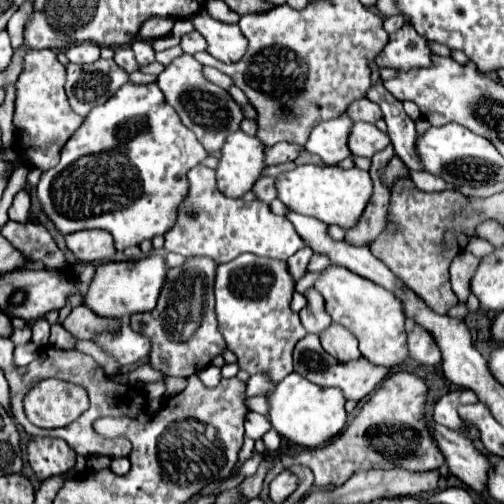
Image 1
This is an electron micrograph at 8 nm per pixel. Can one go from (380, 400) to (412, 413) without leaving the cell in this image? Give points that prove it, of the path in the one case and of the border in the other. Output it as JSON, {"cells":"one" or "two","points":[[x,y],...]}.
{"cells":"one","points":[[392,420]]}

